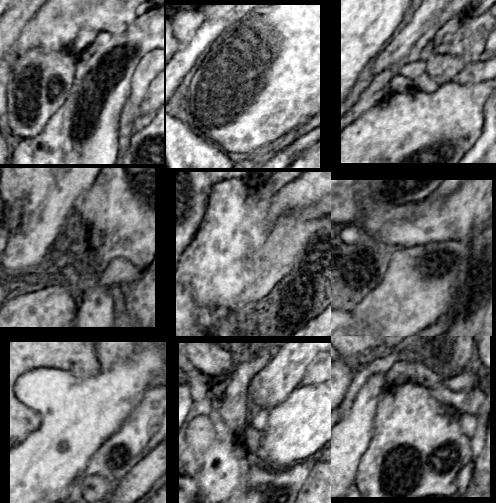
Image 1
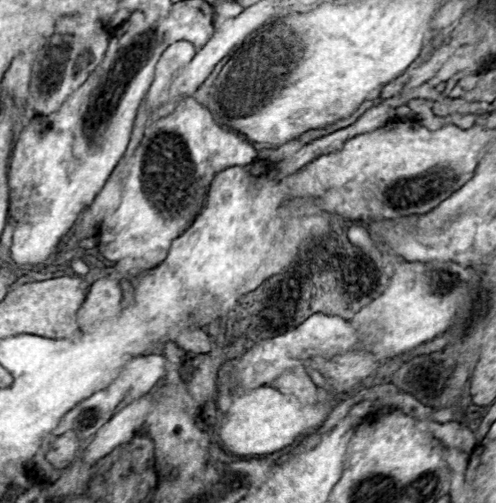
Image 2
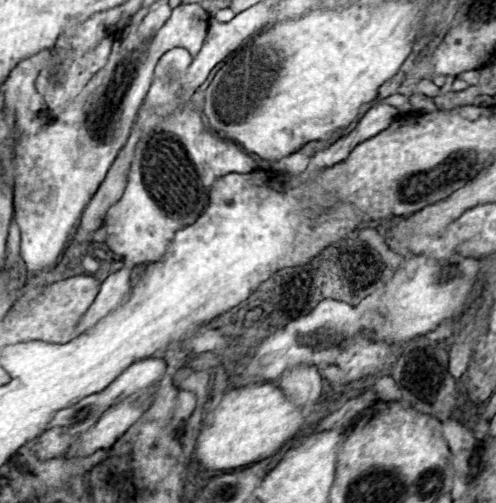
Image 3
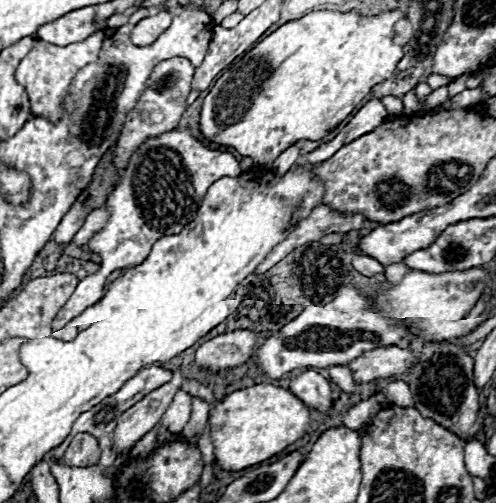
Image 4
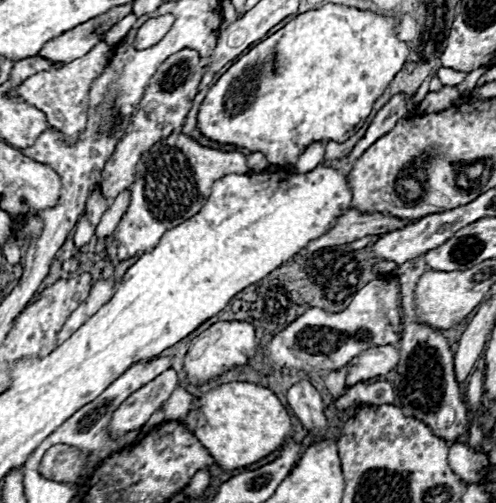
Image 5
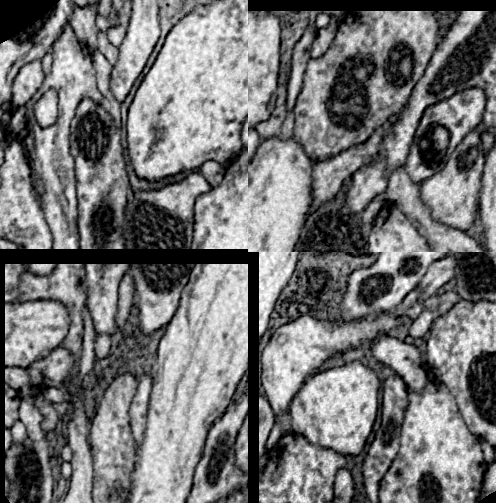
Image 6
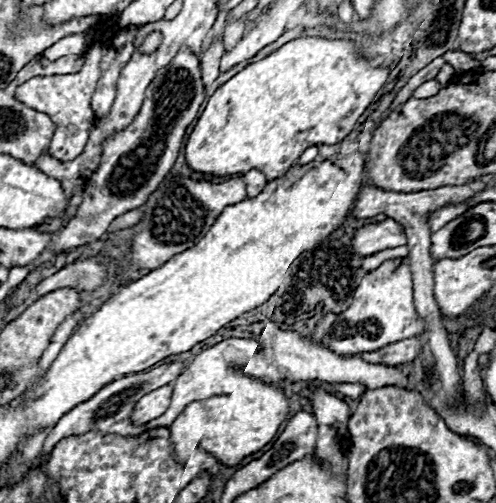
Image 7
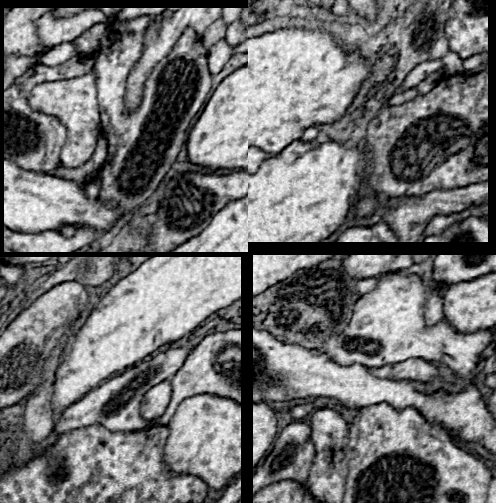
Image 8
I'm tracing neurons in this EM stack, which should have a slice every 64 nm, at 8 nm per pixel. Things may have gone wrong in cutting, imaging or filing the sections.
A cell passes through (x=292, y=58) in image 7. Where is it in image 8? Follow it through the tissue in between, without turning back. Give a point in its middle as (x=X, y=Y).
(x=263, y=94)

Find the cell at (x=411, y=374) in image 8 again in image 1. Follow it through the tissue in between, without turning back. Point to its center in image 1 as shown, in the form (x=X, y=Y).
(x=351, y=337)

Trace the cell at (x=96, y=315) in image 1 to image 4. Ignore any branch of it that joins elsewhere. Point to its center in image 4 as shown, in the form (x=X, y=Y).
(x=169, y=177)

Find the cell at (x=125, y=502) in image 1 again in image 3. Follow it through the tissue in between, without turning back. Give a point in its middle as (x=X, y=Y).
(x=121, y=419)

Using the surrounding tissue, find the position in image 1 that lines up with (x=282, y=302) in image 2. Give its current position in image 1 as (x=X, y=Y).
(x=299, y=299)

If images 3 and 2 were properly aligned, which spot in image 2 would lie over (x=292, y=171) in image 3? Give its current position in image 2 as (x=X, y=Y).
(x=289, y=158)

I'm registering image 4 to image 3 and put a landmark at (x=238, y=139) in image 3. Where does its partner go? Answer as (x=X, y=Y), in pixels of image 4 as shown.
(x=234, y=143)

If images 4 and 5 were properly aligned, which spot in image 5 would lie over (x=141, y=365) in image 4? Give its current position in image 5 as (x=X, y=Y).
(x=130, y=362)

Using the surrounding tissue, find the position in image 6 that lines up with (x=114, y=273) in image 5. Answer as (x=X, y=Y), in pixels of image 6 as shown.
(x=149, y=356)

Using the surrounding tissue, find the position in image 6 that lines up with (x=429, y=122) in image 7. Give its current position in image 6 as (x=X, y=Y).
(x=337, y=72)

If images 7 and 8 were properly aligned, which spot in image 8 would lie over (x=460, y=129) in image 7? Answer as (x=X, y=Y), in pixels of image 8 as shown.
(x=446, y=134)

